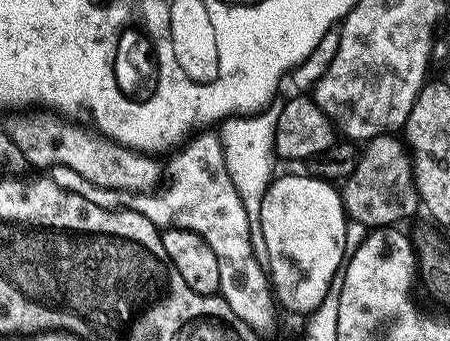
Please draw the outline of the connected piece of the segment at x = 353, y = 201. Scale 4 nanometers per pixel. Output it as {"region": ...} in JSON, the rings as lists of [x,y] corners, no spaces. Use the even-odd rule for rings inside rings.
{"region":[[[397,135],[373,137],[364,142],[355,171],[340,186],[345,215],[350,221],[358,221],[366,227],[393,227],[397,221],[405,221],[419,209],[417,184],[413,182],[411,154],[402,138]]]}

